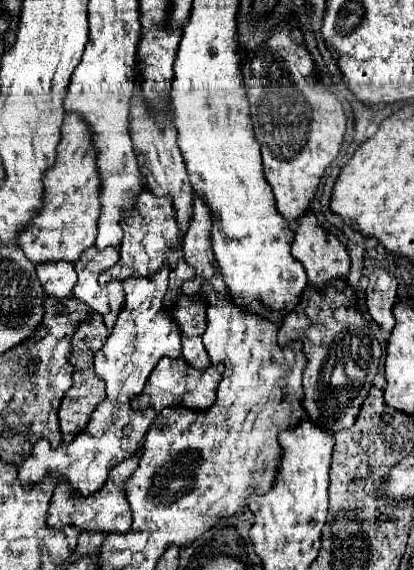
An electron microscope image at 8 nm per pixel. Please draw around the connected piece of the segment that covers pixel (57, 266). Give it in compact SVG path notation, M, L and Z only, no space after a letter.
M48 261L36 265L38 279L44 291L52 297L66 299L72 295L72 287L76 283L76 271L68 261Z

